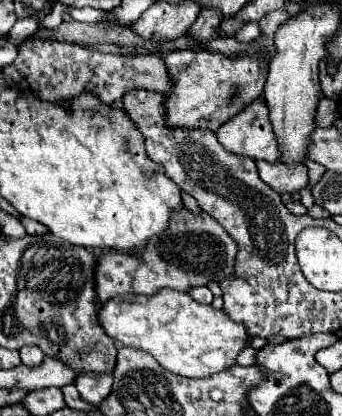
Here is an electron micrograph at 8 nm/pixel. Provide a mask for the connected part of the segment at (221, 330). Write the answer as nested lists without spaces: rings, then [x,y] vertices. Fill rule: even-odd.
[[[161,289],[161,293],[143,297],[143,295],[119,295],[109,299],[99,311],[99,323],[105,333],[119,341],[125,347],[133,347],[153,355],[167,371],[173,371],[183,377],[205,379],[215,373],[221,373],[235,365],[237,355],[249,343],[249,333],[243,323],[233,321],[223,311],[215,311],[213,305],[201,305],[191,299],[189,293],[179,293],[175,289]]]

